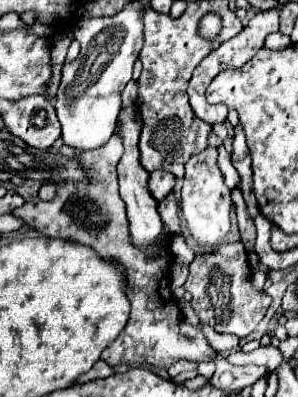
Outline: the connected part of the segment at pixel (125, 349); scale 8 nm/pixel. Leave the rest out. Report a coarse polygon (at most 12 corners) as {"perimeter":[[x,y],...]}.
{"perimeter":[[121,137],[77,157],[19,217],[125,269],[131,317],[103,361],[209,361],[169,267],[131,241],[115,165]]}

